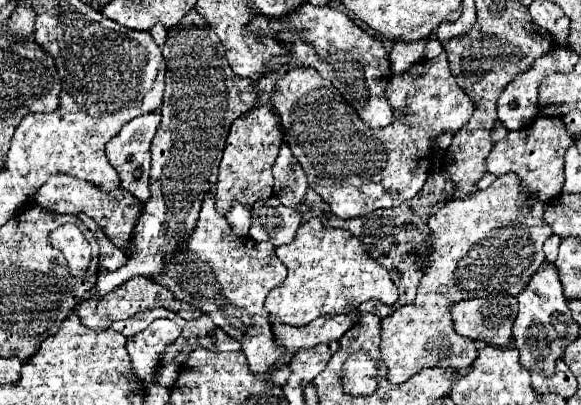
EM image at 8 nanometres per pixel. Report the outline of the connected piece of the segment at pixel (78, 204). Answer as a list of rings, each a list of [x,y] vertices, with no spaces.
[[[53,174],[43,188],[37,190],[35,194],[35,204],[41,208],[51,210],[53,214],[87,214],[91,216],[107,234],[107,238],[117,246],[117,248],[125,248],[131,242],[131,234],[133,228],[139,220],[139,214],[143,210],[143,204],[139,204],[139,198],[135,198],[129,190],[123,190],[123,186],[117,186],[115,190],[111,190],[111,194],[103,194],[101,190],[97,190],[95,184],[91,182],[83,182],[79,178],[71,178],[69,174]]]

